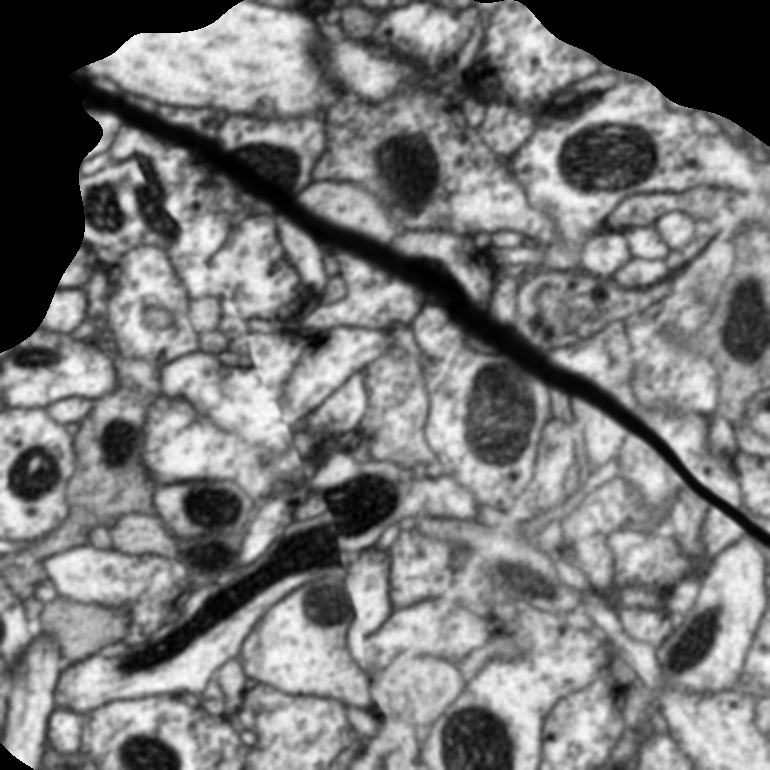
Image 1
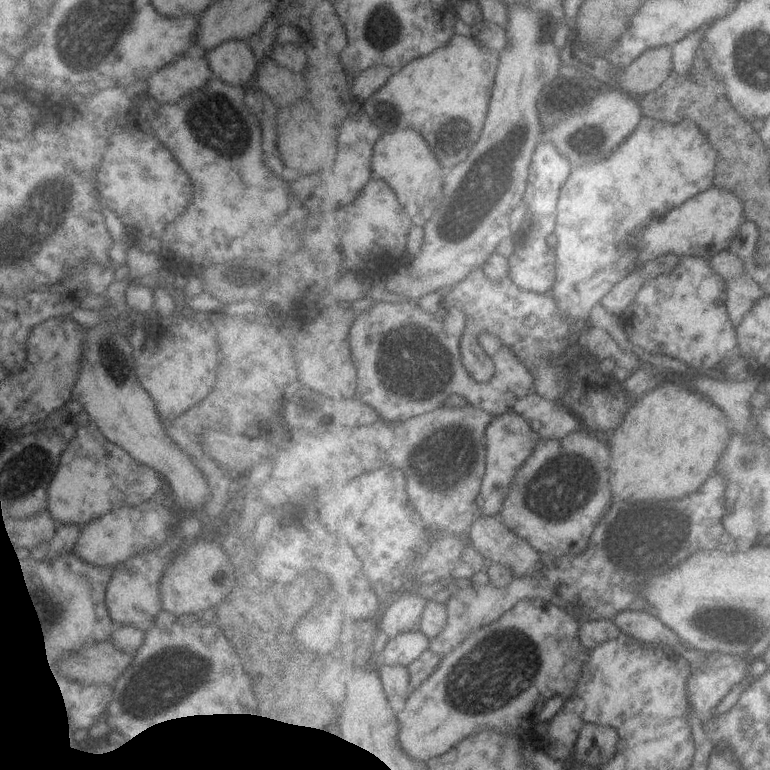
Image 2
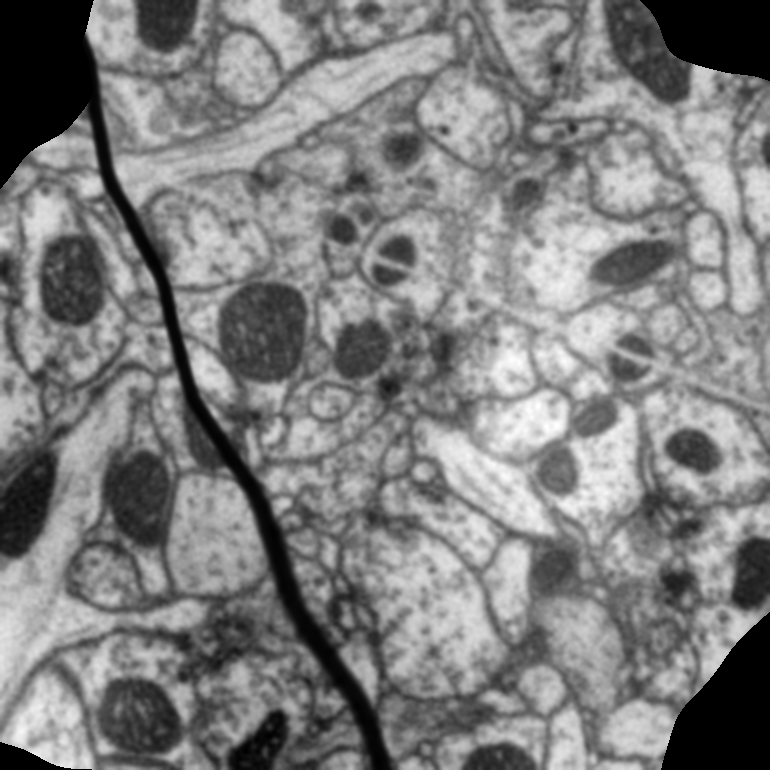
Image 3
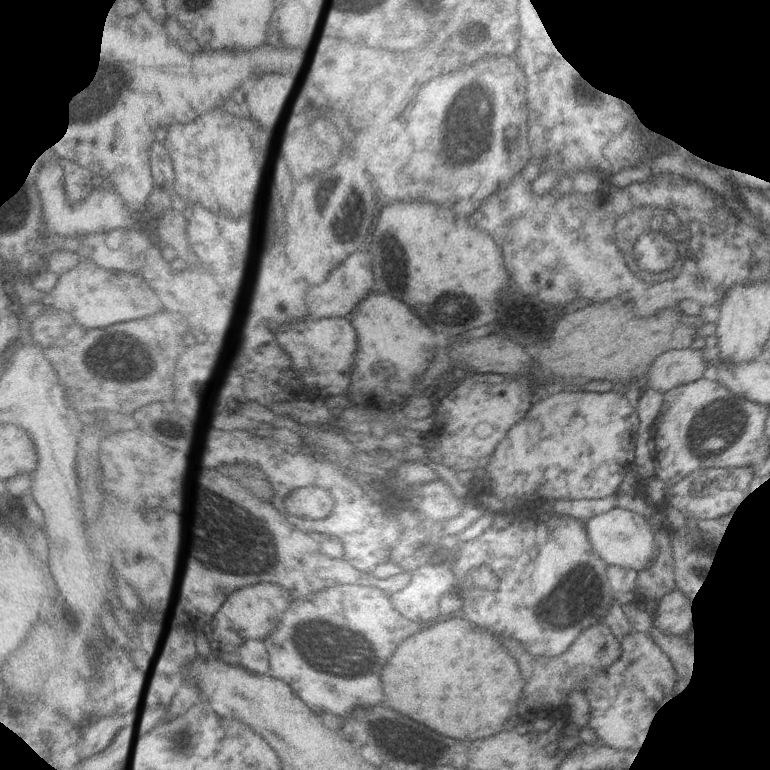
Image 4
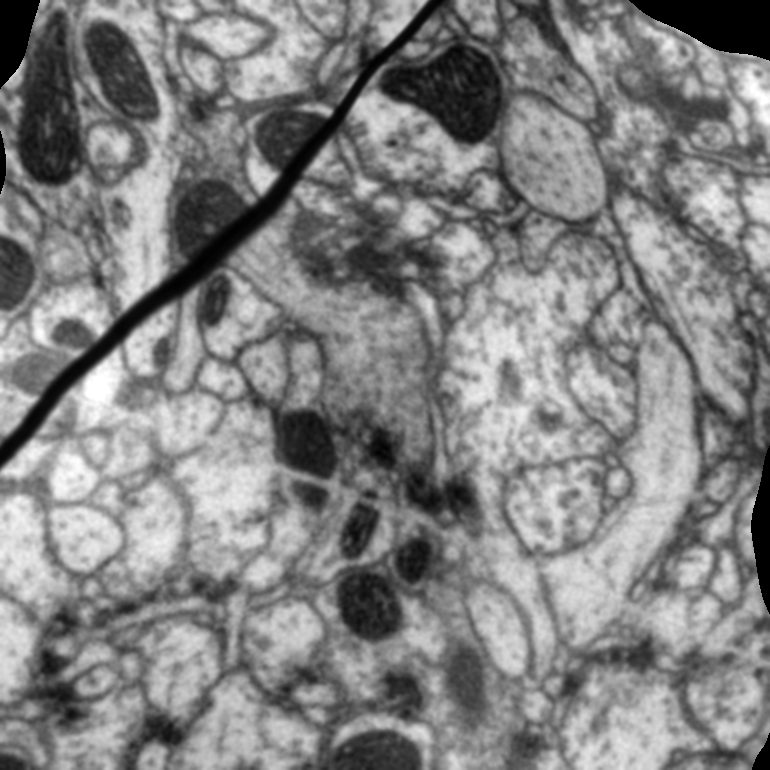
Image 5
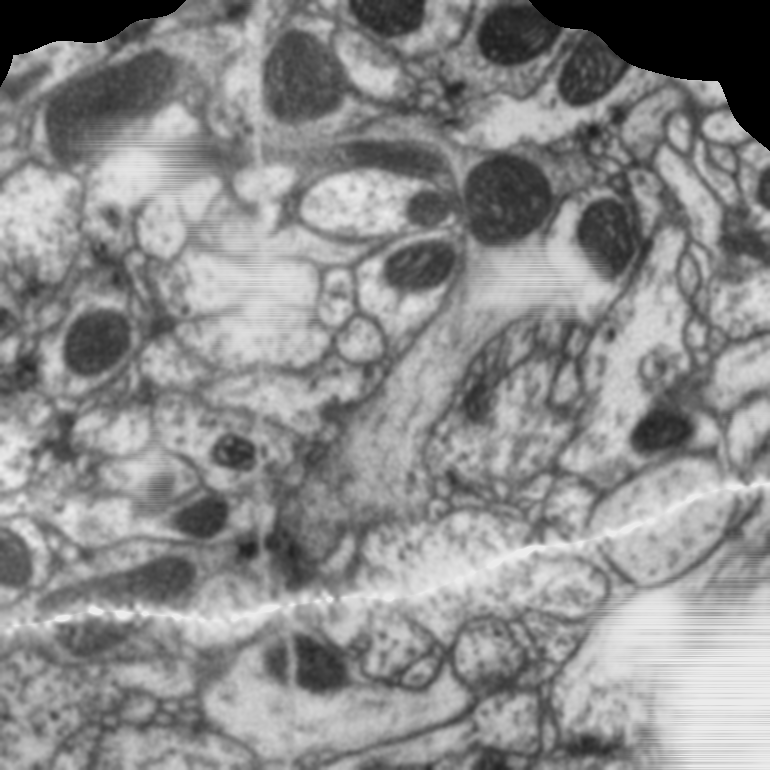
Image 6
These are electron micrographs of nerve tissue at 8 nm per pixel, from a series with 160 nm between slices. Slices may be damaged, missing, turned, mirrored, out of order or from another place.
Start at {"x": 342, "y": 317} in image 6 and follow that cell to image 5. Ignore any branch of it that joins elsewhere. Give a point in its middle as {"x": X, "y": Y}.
{"x": 229, "y": 379}

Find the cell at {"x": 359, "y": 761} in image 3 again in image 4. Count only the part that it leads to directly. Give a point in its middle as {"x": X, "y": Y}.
{"x": 677, "y": 614}

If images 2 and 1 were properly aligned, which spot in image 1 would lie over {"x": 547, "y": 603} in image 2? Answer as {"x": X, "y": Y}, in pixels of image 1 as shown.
{"x": 510, "y": 183}

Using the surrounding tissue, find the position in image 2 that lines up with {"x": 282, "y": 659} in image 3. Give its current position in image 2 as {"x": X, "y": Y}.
{"x": 767, "y": 331}

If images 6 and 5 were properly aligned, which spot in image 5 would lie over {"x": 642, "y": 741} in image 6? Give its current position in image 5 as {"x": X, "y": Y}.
{"x": 748, "y": 253}

